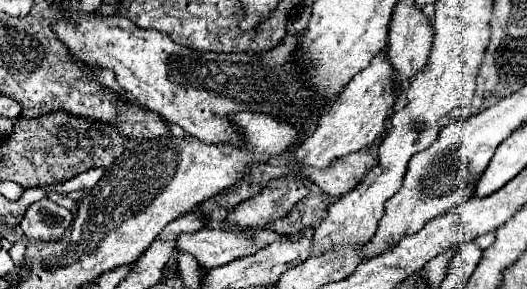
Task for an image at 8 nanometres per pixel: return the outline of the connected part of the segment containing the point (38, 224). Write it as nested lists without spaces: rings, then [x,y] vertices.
[[[41,199],[33,203],[21,221],[21,229],[27,239],[41,239],[41,241],[59,241],[63,233],[71,227],[73,215],[69,209]]]

